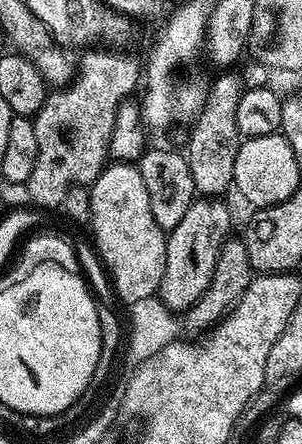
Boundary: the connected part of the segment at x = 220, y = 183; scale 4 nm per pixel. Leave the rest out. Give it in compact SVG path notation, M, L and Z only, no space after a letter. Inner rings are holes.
M223 70L211 83L211 93L202 111L195 117L190 129L191 137L187 140L185 155L189 162L189 174L193 174L196 193L203 198L219 198L223 191L235 182L237 166L237 150L241 137L237 130L237 110L241 102L241 94L245 90L244 81L235 70Z

